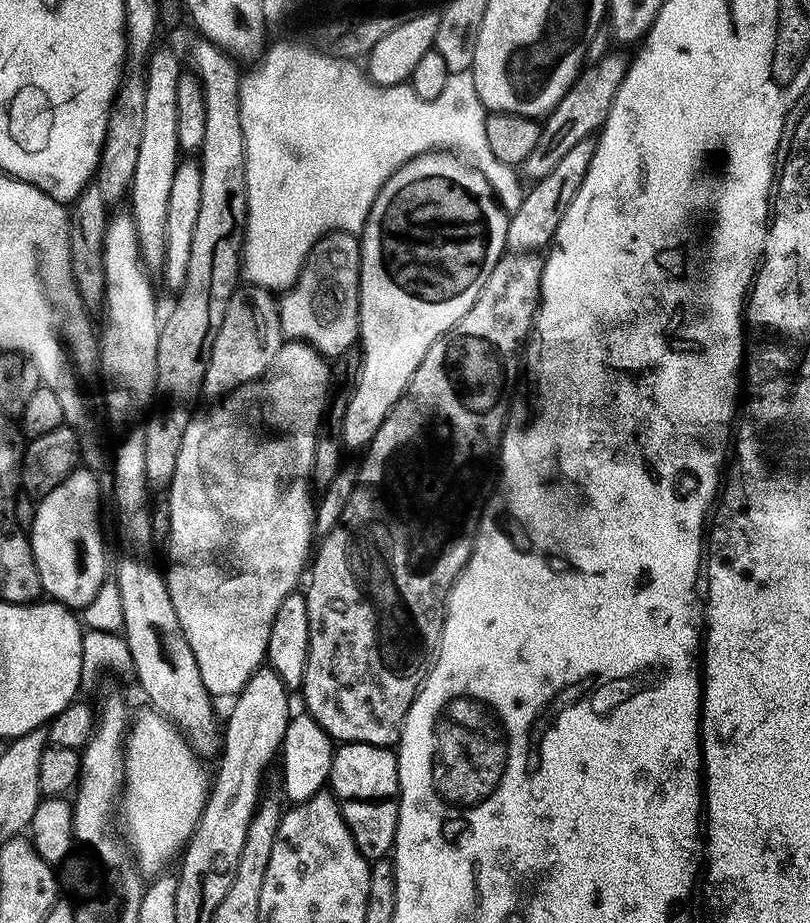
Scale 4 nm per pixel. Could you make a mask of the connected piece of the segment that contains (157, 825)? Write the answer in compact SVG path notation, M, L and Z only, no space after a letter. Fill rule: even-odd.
M151 705L142 706L137 713L133 713L125 735L124 786L126 796L128 792L128 828L132 831L132 840L140 847L141 854L148 859L149 866L156 868L159 864L166 863L172 855L175 857L194 834L204 804L208 801L210 776L209 773L208 776L204 773L203 766L196 761L197 753L190 747L183 732Z

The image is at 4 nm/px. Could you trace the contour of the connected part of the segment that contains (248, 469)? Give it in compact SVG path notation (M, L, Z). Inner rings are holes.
M288 340L281 344L274 362L264 371L263 376L229 392L217 403L220 404L217 408L193 415L192 421L186 426L186 438L182 442L182 450L178 450L178 462L174 466L172 483L166 488L170 500L170 526L166 551L169 558L173 560L173 564L166 568L166 579L170 598L174 602L174 610L178 614L178 622L186 634L186 642L190 642L190 650L194 650L194 658L198 662L202 682L213 697L235 697L244 689L246 682L256 673L257 668L265 663L274 614L278 614L278 606L282 606L285 598L291 592L297 591L299 584L296 583L299 582L300 575L302 580L309 567L310 553L314 548L314 496L312 500L314 458L312 455L316 449L318 429L325 415L324 403L328 400L328 364L329 361L325 357L303 340Z

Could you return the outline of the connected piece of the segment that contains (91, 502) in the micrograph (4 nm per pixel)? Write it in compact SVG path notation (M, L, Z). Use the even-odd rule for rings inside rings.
M84 466L77 467L73 470L64 481L58 486L51 488L47 494L39 497L36 508L36 513L32 516L32 532L30 528L30 539L32 542L32 553L34 554L34 562L38 566L38 578L40 579L41 589L51 599L55 600L58 604L64 604L67 608L73 610L83 610L90 606L90 602L94 601L94 596L98 594L99 588L103 585L104 580L109 575L108 560L104 557L104 536L100 533L100 502L102 502L102 495L100 493L100 486L97 480L97 475L88 470Z

